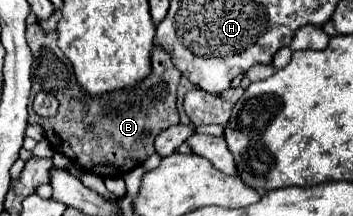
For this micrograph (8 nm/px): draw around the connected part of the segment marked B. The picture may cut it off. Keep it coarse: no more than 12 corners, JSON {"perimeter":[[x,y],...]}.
{"perimeter":[[27,25],[29,109],[55,151],[99,177],[125,175],[179,123],[179,73],[163,49],[133,87],[87,95],[57,33]]}

